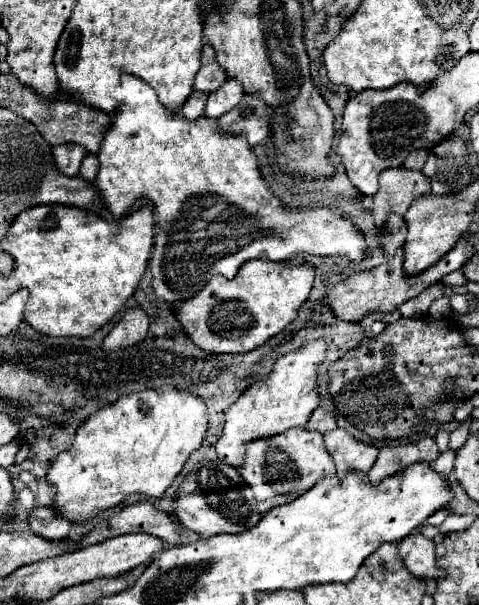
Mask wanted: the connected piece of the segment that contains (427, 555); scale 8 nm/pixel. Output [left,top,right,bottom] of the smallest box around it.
[399,532,445,580]

